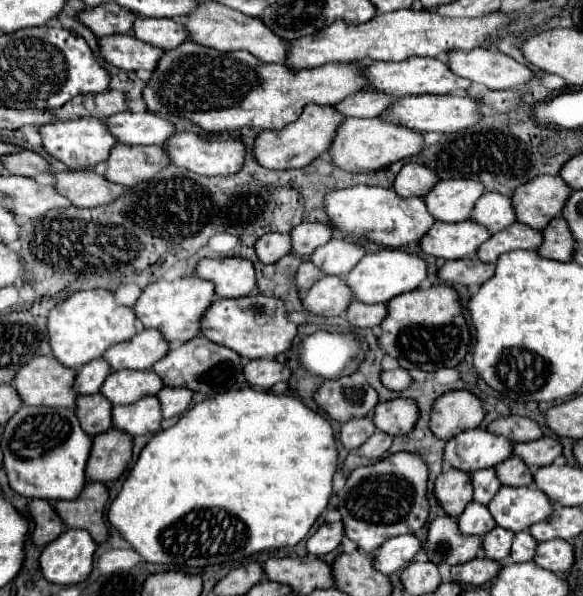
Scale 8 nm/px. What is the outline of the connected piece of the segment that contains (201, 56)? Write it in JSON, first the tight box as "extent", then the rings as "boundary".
{"extent":[142,42,360,136],"boundary":[[[182,42],[180,46],[166,50],[156,70],[152,72],[152,78],[146,82],[142,90],[142,98],[150,112],[158,114],[170,114],[190,120],[192,124],[202,128],[202,134],[214,136],[224,132],[234,132],[242,128],[252,130],[282,130],[284,126],[292,124],[304,106],[318,104],[318,106],[334,106],[336,102],[342,102],[348,94],[360,92],[360,66],[336,66],[336,62],[330,62],[328,66],[318,66],[316,70],[284,70],[280,64],[264,64],[258,58],[252,58],[252,54],[240,50],[240,52],[218,52],[206,46],[200,46],[196,42]]]}

